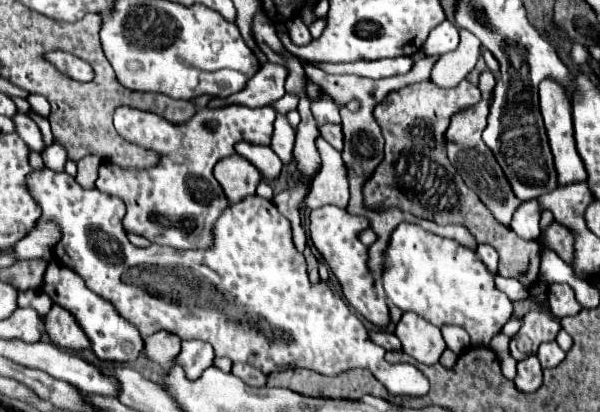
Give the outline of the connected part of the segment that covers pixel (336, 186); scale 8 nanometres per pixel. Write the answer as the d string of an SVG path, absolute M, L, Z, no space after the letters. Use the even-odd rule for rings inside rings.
M321 136L315 140L315 144L321 154L321 170L315 176L313 188L303 204L309 206L311 210L321 208L325 204L335 204L339 208L345 208L349 202L349 186L343 162L339 162L339 150L335 150Z

